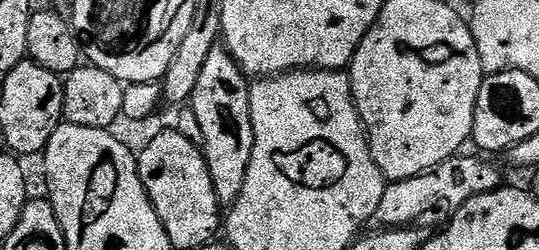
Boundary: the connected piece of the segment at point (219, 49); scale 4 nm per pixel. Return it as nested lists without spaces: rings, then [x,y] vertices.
[[[217,45],[213,53],[205,60],[205,66],[201,68],[201,77],[197,77],[197,89],[193,89],[189,100],[189,110],[197,113],[197,122],[201,125],[201,137],[203,138],[201,150],[209,177],[213,177],[213,189],[217,193],[220,204],[230,205],[234,203],[245,183],[245,173],[249,169],[249,157],[253,153],[253,121],[249,109],[249,97],[251,88],[248,76],[244,75],[237,61],[228,53],[226,46]]]

